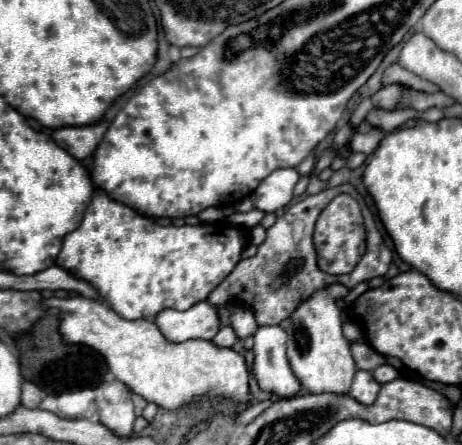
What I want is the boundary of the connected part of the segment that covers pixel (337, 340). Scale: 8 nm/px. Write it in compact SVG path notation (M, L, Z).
M332 284L332 286L320 288L308 300L300 302L300 306L290 314L292 326L286 328L286 334L288 334L288 342L286 342L288 362L292 366L294 376L302 382L302 386L308 392L348 392L350 390L352 378L356 374L356 364L354 364L354 358L350 354L350 342L342 334L342 318L340 318L342 310L336 304L346 294L348 294L348 290L342 284Z

